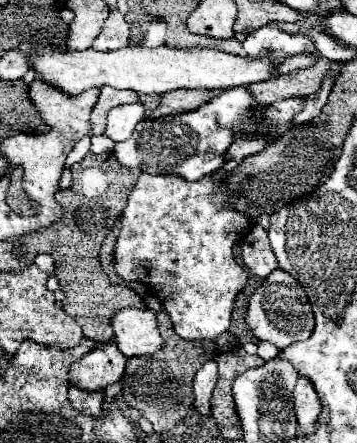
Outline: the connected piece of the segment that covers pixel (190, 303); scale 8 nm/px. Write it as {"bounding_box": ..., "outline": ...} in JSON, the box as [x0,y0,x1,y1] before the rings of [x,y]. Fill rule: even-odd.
{"bounding_box":[115,173,251,339],"outline":[[[141,173],[135,187],[131,189],[129,193],[129,201],[127,201],[127,207],[123,209],[121,213],[121,233],[117,237],[117,243],[115,243],[115,273],[121,275],[121,279],[125,281],[139,281],[139,283],[145,283],[151,293],[155,297],[159,297],[161,305],[165,307],[165,311],[169,313],[171,317],[171,323],[173,323],[173,329],[175,333],[179,333],[183,339],[217,339],[221,333],[227,331],[229,327],[229,321],[231,321],[231,311],[233,311],[233,305],[235,305],[235,297],[239,295],[239,291],[247,285],[249,281],[249,273],[235,261],[233,257],[233,245],[251,229],[251,219],[235,209],[231,209],[231,203],[229,203],[229,197],[231,197],[231,187],[225,183],[225,179],[221,181],[213,181],[209,175],[199,179],[199,181],[185,181],[181,175],[149,175],[149,173]]]}

